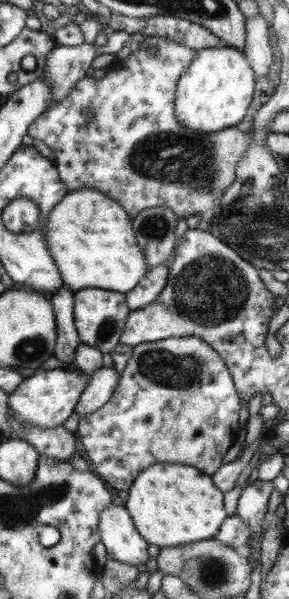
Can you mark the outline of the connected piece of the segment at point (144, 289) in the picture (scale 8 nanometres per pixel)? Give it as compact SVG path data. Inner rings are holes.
M170 261L152 268L139 280L133 290L126 292L128 306L131 311L139 310L151 304L167 284Z

